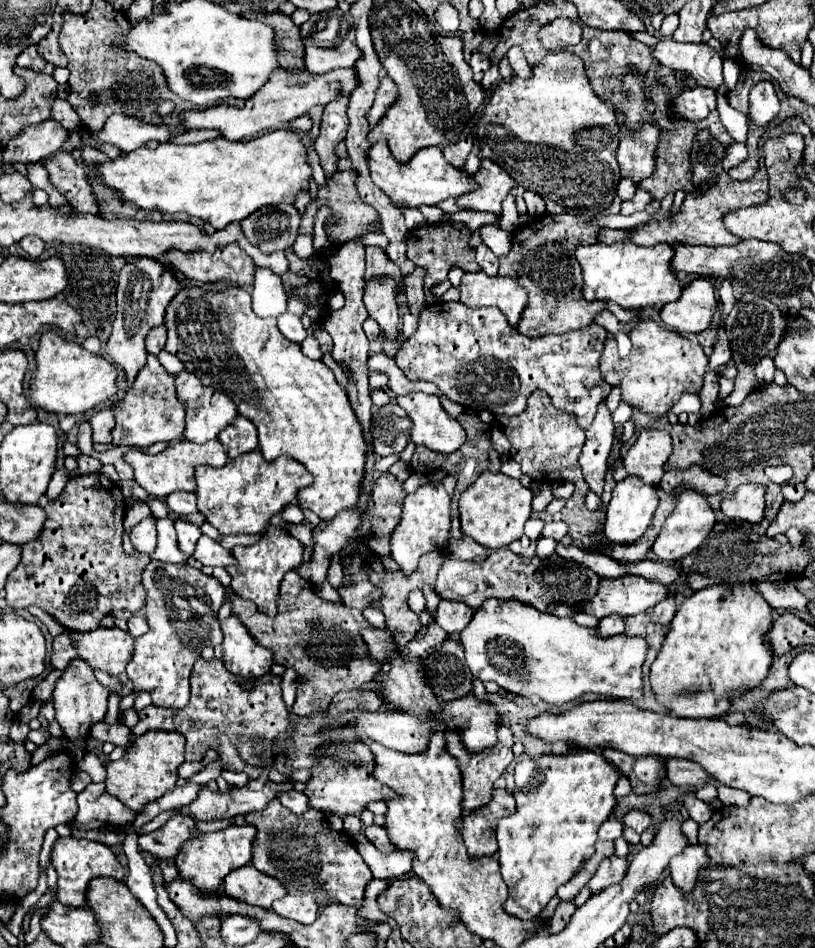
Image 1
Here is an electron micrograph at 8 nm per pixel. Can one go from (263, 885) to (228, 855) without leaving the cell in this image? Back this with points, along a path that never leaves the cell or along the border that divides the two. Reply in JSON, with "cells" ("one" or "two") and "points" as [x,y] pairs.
{"cells":"two","points":[[222,890],[226,876],[233,869],[241,868],[246,866],[246,864],[251,863]]}

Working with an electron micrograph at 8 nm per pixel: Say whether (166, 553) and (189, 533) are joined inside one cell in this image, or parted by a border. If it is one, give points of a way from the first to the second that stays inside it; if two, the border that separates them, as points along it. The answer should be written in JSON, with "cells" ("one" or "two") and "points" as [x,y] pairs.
{"cells":"two","points":[[173,518],[175,529],[177,532],[178,546],[180,547],[180,550],[182,552],[185,552],[185,555],[191,555]]}

